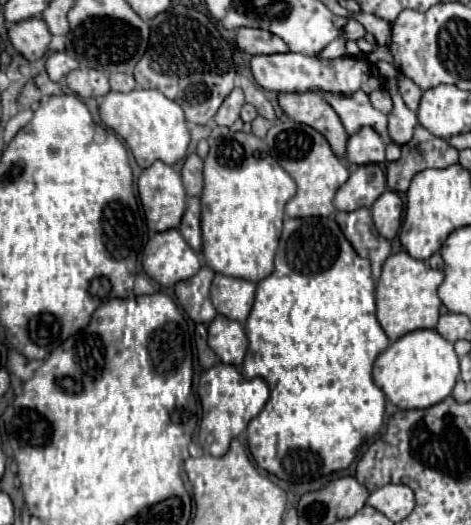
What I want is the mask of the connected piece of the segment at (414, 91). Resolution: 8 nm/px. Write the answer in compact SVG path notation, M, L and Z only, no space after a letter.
M399 75L399 91L401 91L401 95L403 95L403 101L405 101L405 105L411 109L411 111L417 111L417 107L419 107L419 101L421 101L421 95L423 95L423 89L419 89L411 79L407 79L407 77L403 77L403 75Z

